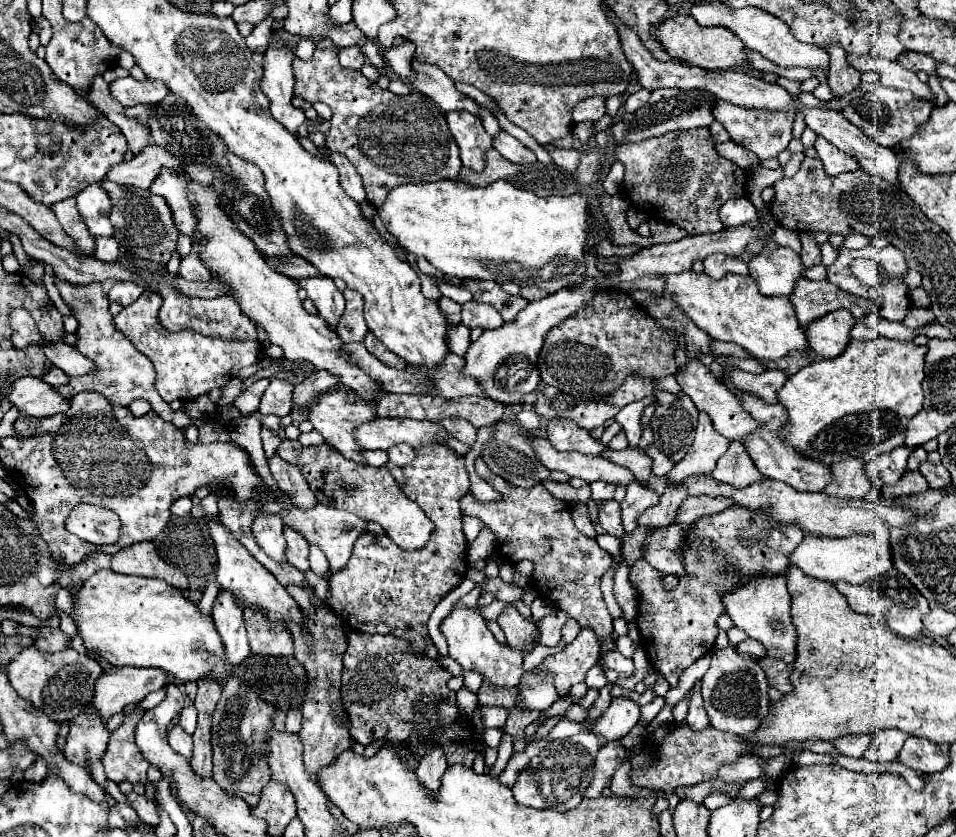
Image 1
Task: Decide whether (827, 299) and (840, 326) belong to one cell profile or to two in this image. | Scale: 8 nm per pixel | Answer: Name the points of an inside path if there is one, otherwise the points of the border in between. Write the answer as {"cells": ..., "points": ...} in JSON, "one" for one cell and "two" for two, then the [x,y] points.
{"cells":"two","points":[[805,330],[807,325],[810,325],[813,321],[839,309],[848,309],[853,314],[856,322]]}

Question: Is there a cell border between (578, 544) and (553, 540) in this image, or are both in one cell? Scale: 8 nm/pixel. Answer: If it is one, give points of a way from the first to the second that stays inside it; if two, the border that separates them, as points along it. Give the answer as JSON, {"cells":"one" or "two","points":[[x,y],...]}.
{"cells":"one","points":[[565,550]]}

